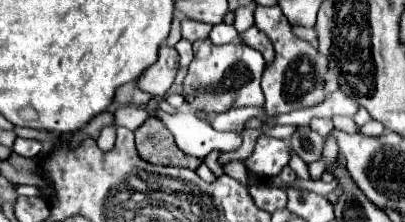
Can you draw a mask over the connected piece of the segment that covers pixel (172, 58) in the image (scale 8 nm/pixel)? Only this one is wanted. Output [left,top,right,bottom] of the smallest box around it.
[139,45,179,97]

